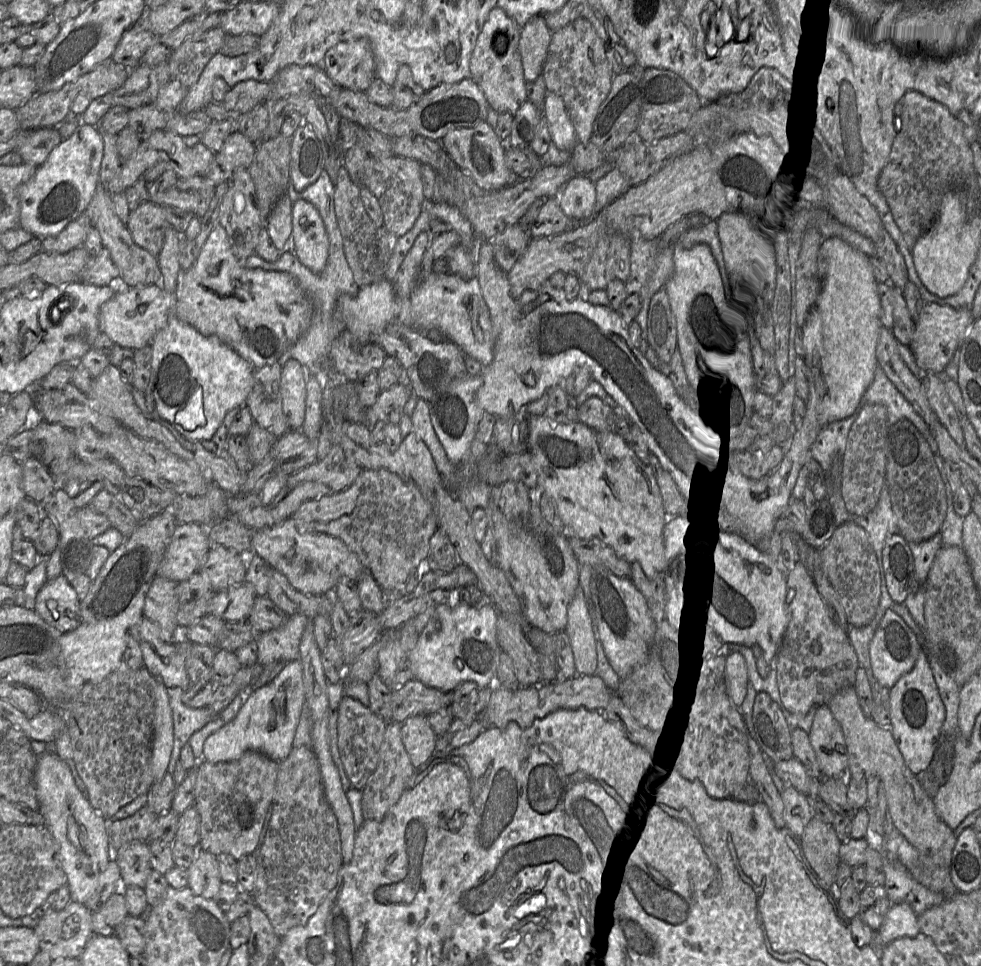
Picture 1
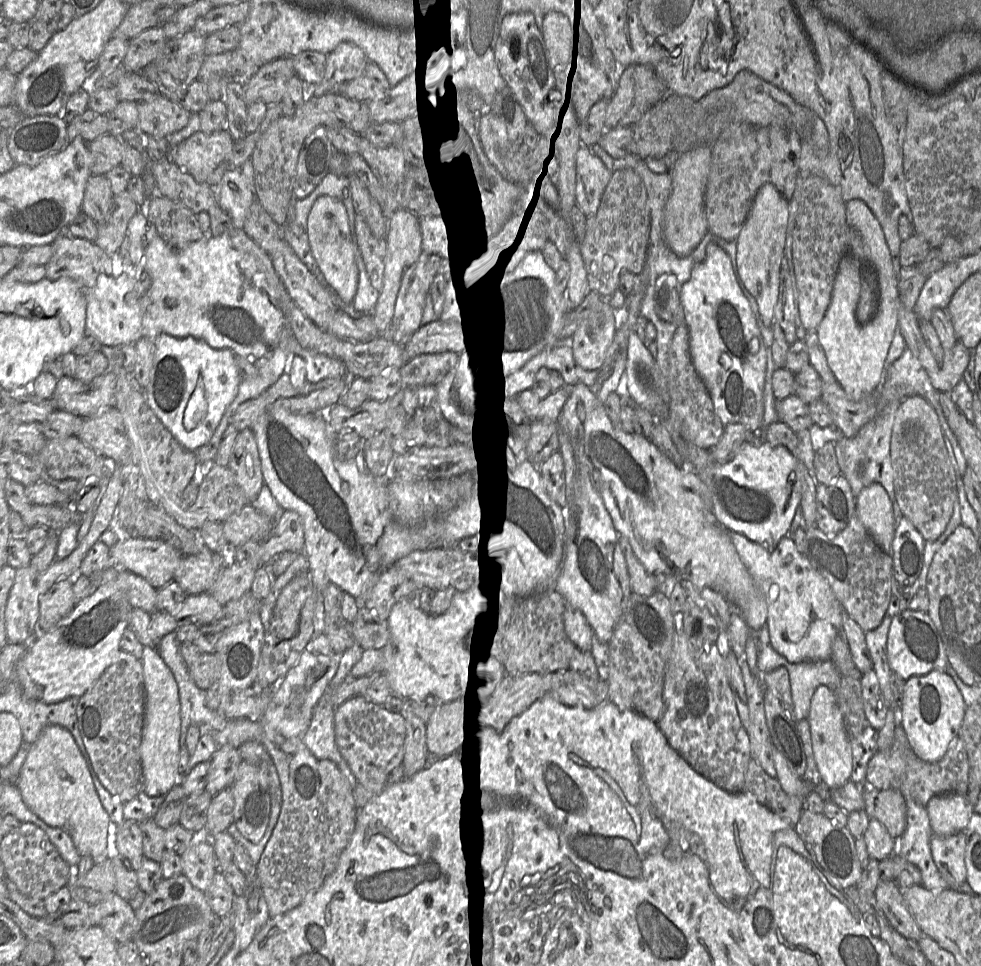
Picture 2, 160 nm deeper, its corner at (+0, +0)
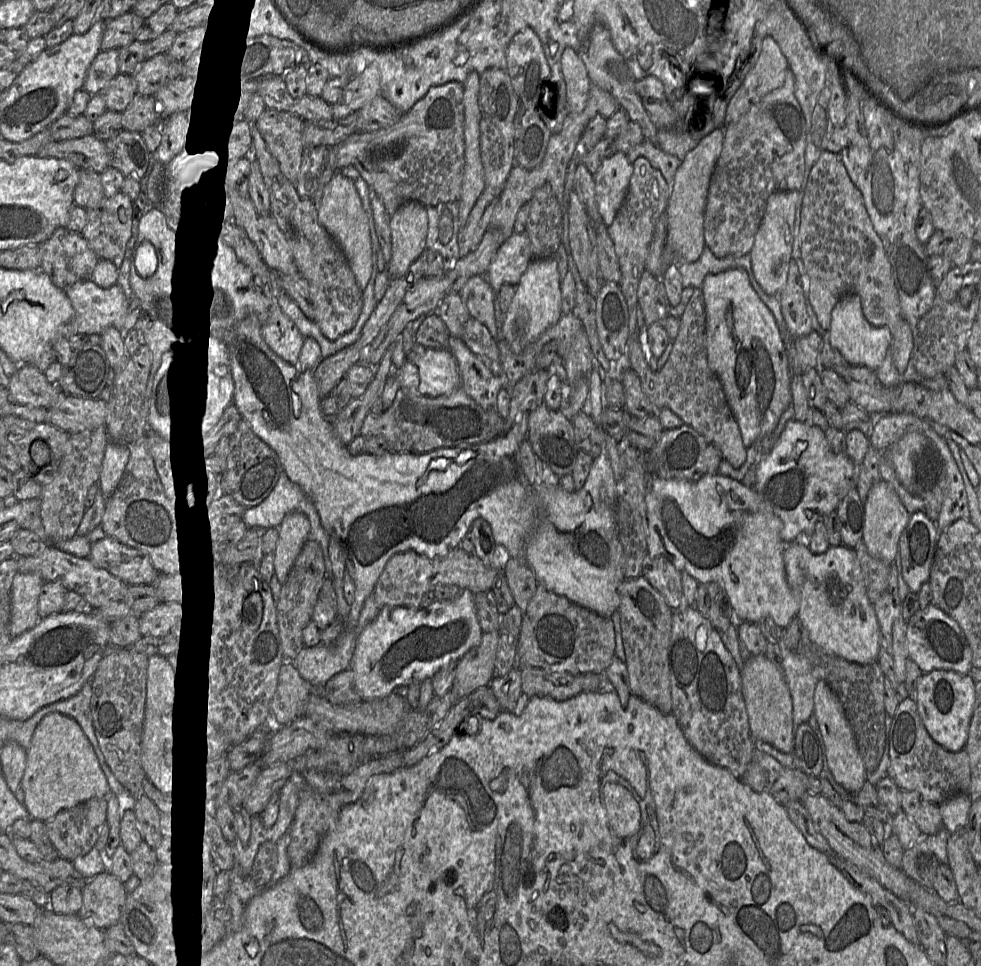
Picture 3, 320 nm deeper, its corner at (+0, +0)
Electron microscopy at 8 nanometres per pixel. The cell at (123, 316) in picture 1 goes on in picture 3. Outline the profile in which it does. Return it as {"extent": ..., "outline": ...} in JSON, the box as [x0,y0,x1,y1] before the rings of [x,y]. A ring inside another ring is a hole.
{"extent":[63,278,129,336],"outline":[[[89,278],[73,284],[65,291],[73,308],[73,317],[63,332],[67,336],[73,333],[102,334],[109,327],[122,330],[129,309],[129,299],[118,283],[102,288]]]}

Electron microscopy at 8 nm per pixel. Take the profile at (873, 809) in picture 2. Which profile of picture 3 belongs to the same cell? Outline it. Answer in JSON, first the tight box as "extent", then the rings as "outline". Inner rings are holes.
{"extent":[901,791,944,835],"outline":[[[902,791],[901,807],[924,835],[944,830],[939,804],[925,801],[916,792]]]}

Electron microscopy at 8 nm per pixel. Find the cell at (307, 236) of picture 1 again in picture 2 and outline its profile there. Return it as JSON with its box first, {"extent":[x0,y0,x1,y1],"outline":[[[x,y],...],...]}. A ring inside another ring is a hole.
{"extent":[307,196,358,304],"outline":[[[319,196],[307,218],[309,255],[324,284],[336,292],[343,303],[350,304],[357,291],[358,268],[355,260],[355,244],[349,229],[348,214],[342,201]]]}

